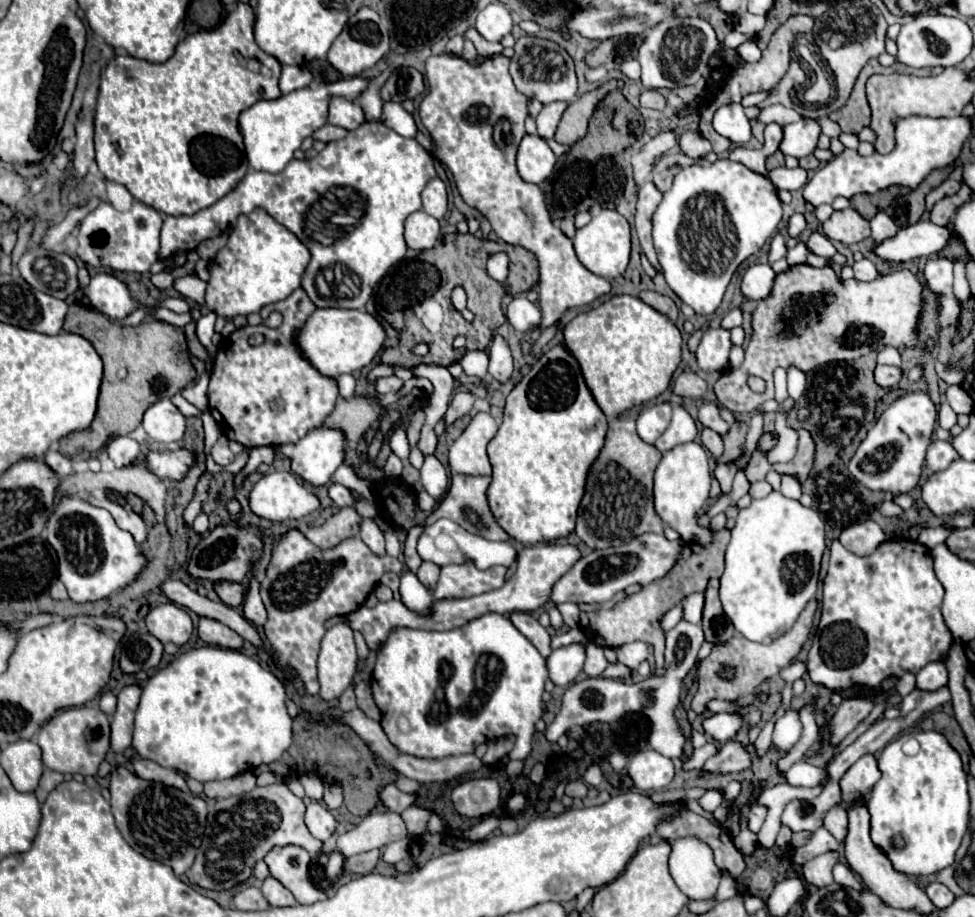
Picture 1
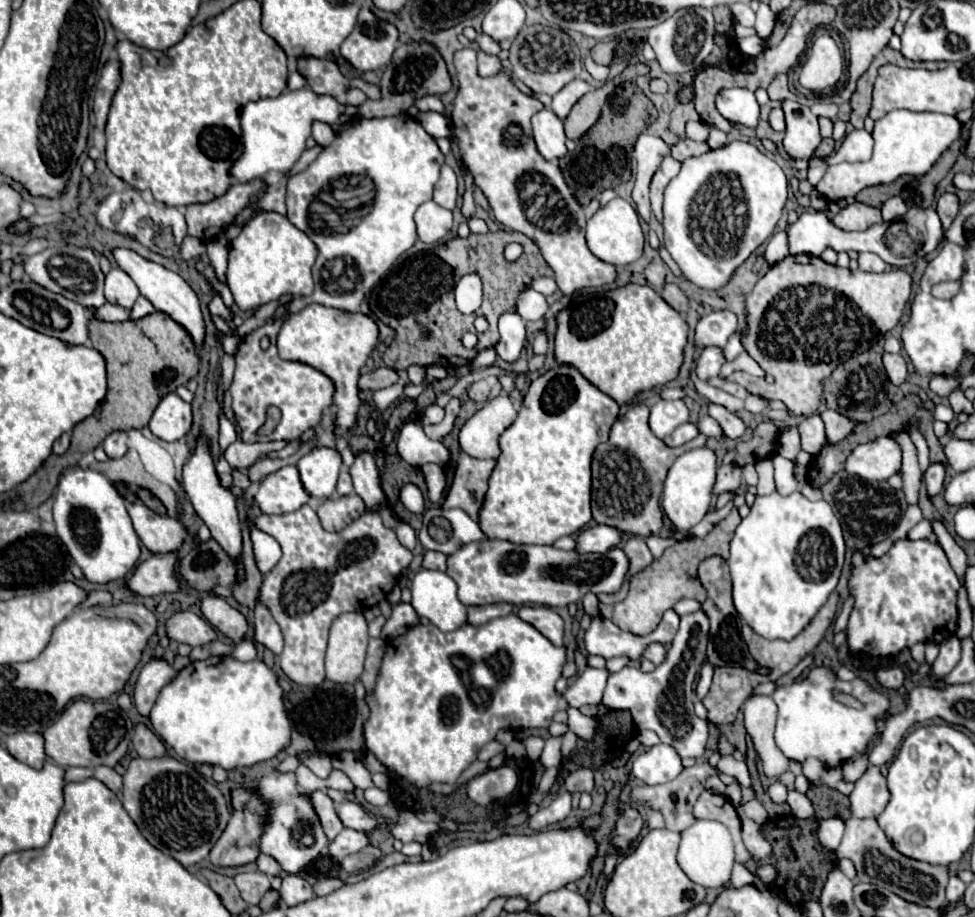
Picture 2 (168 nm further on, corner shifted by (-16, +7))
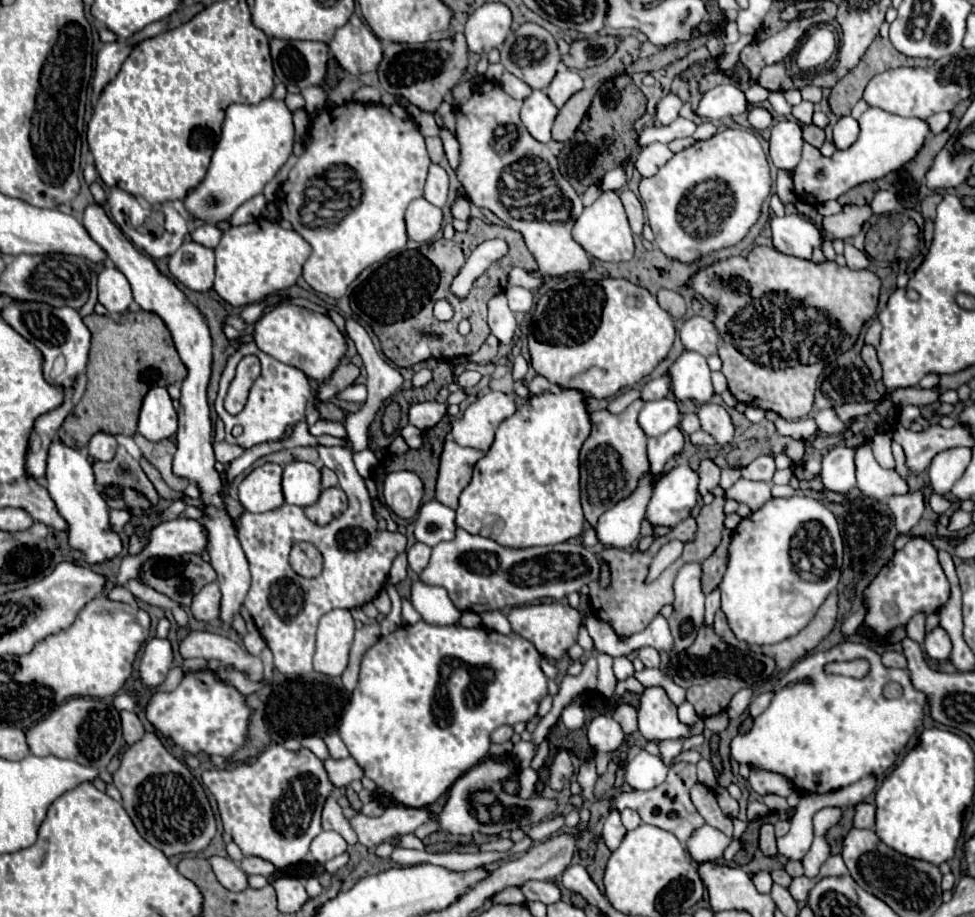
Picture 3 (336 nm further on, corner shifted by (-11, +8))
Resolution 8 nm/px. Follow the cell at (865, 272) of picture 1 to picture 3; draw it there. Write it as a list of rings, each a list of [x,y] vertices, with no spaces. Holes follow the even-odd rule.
[[[849,241],[845,243],[845,259],[847,259],[849,269],[869,269],[871,267],[869,257],[863,251],[855,249]]]

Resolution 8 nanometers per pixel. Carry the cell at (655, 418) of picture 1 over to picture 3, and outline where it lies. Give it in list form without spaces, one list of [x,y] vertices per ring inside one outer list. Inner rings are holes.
[[[673,399],[645,401],[639,413],[639,425],[647,437],[657,437],[673,427],[679,427],[679,421],[681,421],[681,413]]]

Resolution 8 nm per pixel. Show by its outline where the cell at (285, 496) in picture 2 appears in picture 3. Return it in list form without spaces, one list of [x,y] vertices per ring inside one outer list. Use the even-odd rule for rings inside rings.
[[[265,463],[255,467],[239,485],[239,501],[245,511],[265,513],[285,505],[285,495],[281,489],[283,467],[275,463]]]

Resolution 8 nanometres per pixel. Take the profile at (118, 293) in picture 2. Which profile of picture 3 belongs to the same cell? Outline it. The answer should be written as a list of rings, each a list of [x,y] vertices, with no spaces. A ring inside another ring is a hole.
[[[107,263],[105,269],[99,273],[97,291],[99,291],[99,303],[109,313],[123,313],[133,301],[127,277],[111,263]]]

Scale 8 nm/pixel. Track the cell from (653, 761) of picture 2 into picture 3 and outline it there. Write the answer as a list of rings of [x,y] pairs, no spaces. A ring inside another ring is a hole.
[[[643,749],[629,761],[625,771],[625,783],[633,789],[653,789],[665,781],[667,771],[669,765],[665,765],[661,757],[651,755]]]

